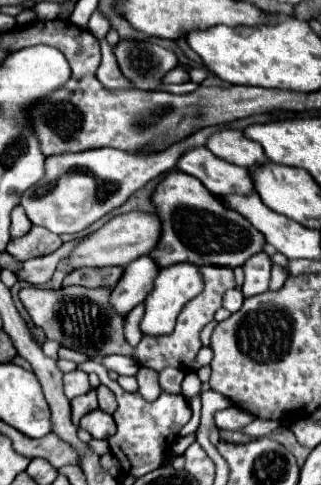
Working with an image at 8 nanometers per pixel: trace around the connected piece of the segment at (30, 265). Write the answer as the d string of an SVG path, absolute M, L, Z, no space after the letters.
M77 237L77 239L73 239L73 241L63 243L61 249L55 251L55 253L51 253L51 255L45 255L45 257L33 257L33 259L25 261L23 267L21 267L21 271L17 273L17 277L25 279L25 281L29 281L29 283L33 283L33 285L47 283L47 281L51 279L51 275L53 275L57 263L59 263L59 259L67 257L81 241L83 241L83 239Z

